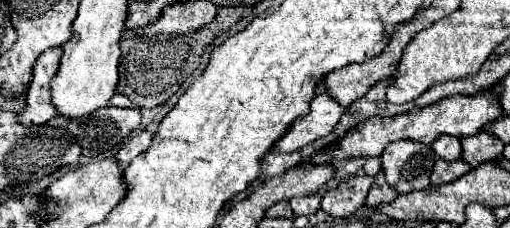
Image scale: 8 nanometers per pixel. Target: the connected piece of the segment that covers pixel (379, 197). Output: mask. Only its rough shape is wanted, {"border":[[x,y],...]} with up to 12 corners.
{"border":[[385,175],[375,177],[365,205],[369,209],[391,203],[397,191],[385,181]]}

